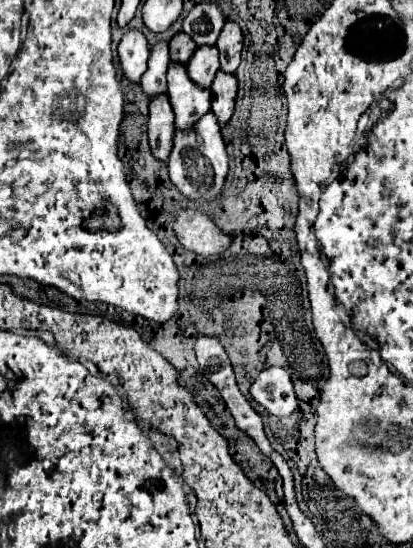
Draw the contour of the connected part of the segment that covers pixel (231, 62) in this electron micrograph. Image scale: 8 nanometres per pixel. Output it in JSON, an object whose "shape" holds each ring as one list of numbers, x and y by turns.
{"shape":[[227,20,219,38,217,38,217,48,219,48,219,58,221,58,221,70,233,74,239,66,241,58,241,48,243,48,243,32,239,24]]}

